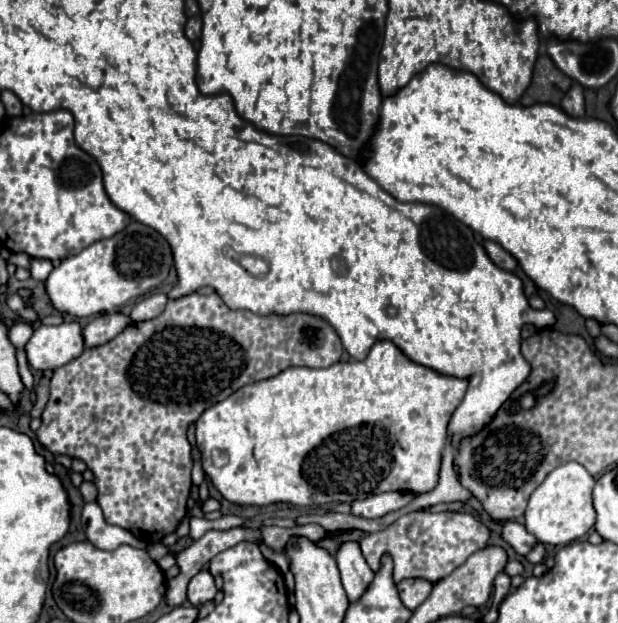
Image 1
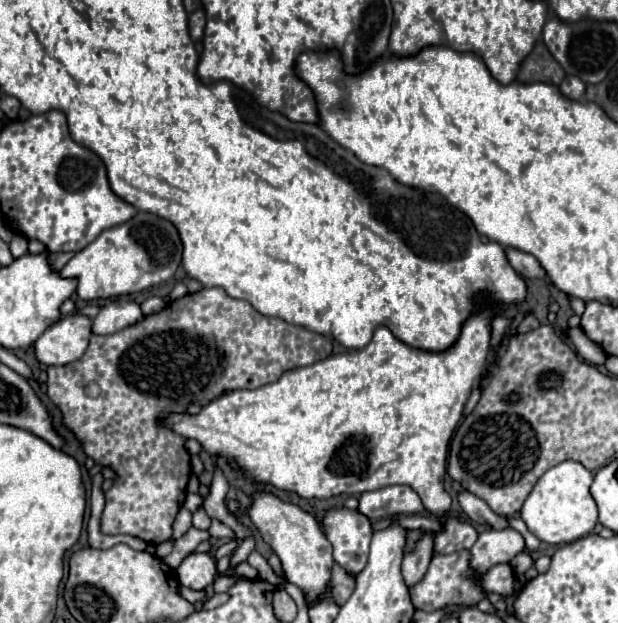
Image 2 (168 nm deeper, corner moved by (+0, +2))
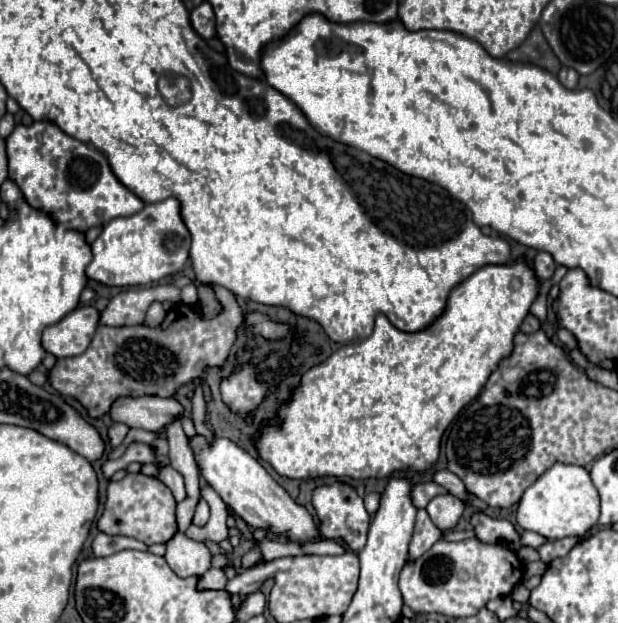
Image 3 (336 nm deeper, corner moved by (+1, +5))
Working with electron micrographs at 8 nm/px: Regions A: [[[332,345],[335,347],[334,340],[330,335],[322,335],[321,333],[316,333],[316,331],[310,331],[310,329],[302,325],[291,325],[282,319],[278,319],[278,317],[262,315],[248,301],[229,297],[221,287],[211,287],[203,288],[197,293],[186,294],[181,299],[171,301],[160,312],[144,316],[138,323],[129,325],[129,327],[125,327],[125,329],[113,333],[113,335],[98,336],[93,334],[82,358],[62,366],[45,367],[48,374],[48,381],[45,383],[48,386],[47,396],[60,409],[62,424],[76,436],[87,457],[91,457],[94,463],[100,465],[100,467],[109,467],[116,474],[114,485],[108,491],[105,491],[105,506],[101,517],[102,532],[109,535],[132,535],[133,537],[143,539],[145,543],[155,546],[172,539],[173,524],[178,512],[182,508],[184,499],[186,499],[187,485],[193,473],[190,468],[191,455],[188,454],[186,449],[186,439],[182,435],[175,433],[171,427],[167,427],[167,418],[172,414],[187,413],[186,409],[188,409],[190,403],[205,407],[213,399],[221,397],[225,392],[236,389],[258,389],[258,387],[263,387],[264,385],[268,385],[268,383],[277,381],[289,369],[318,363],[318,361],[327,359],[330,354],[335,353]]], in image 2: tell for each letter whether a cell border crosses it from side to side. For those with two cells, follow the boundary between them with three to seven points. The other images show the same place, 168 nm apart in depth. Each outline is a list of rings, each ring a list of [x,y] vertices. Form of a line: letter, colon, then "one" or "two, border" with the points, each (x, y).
A: one

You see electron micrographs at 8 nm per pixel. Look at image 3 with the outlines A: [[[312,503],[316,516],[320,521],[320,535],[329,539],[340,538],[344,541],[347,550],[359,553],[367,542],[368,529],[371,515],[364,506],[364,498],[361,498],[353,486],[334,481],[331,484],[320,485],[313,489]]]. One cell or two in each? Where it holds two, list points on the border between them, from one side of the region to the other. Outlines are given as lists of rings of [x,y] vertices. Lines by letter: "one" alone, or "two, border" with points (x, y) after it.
A: one

